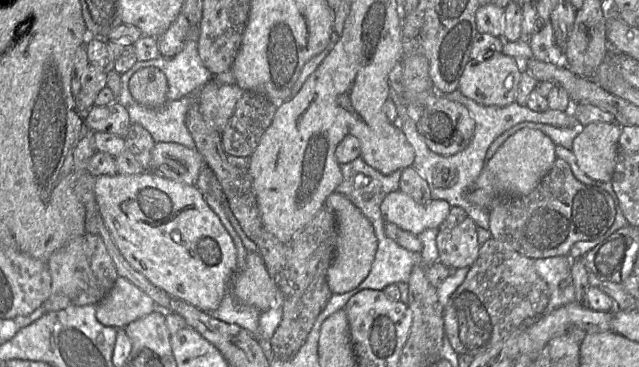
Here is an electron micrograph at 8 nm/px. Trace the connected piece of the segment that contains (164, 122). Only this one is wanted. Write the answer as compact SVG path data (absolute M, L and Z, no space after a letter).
M152 60L137 61L128 71L120 75L121 92L116 101L118 101L128 111L131 124L138 124L145 128L150 133L155 143L172 142L188 148L195 148L193 138L185 124L187 111L191 104L196 100L195 95L188 95L175 101L167 101L158 108L149 108L136 102L130 94L128 83L131 76L136 71L151 65Z

